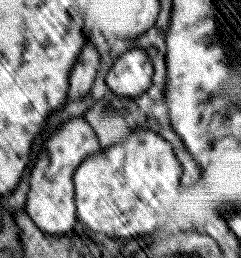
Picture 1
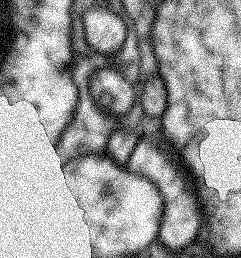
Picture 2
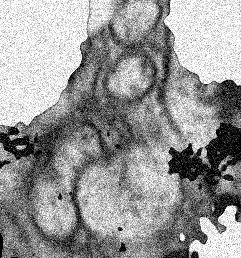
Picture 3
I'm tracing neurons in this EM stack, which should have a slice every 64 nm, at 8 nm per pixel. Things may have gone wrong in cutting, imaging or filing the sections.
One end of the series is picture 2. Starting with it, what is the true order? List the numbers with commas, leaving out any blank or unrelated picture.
2, 3, 1

